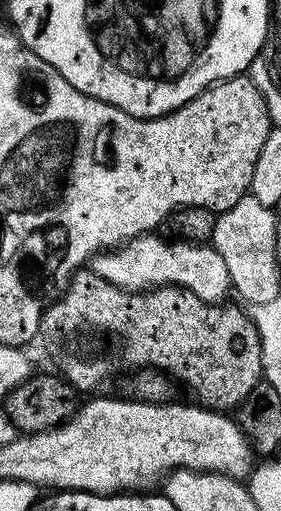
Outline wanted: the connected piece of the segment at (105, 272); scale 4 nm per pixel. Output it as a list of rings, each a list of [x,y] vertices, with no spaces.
[[[159,234],[134,236],[126,244],[92,256],[89,261],[90,271],[105,278],[105,282],[124,288],[126,292],[174,286],[185,288],[197,294],[197,298],[208,302],[222,301],[226,297],[223,295],[232,291],[225,258],[221,258],[221,254],[210,243],[193,244],[190,240],[178,238],[172,241],[172,244],[166,244]]]

